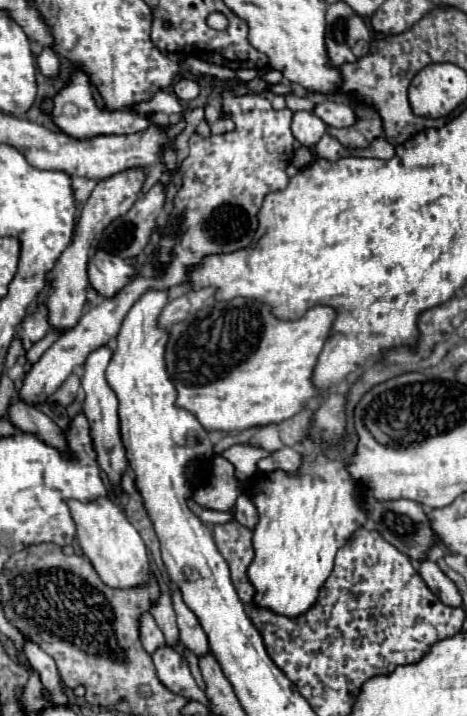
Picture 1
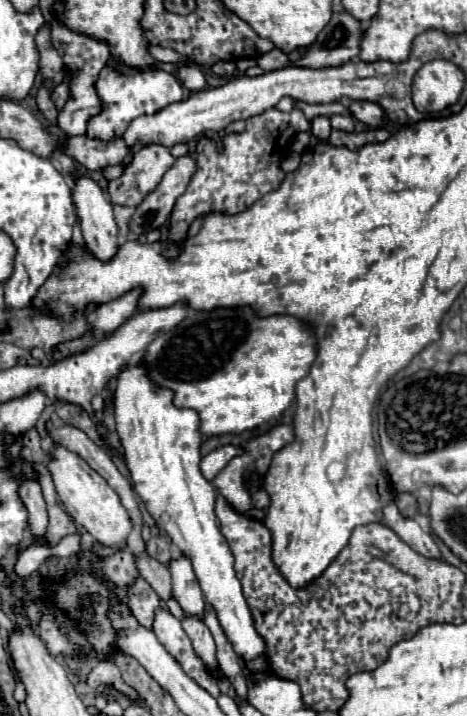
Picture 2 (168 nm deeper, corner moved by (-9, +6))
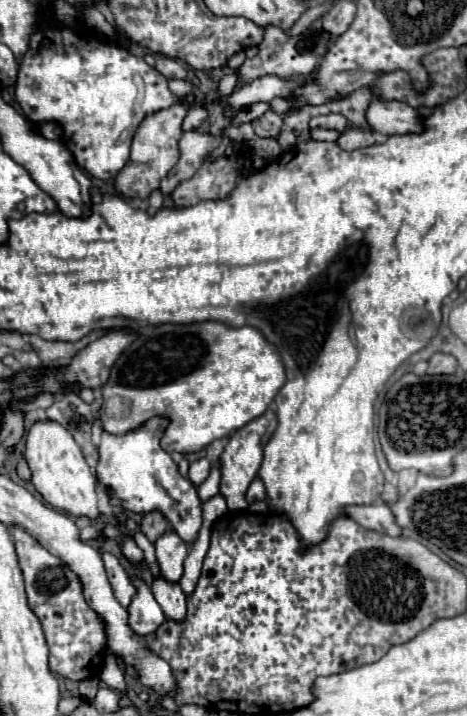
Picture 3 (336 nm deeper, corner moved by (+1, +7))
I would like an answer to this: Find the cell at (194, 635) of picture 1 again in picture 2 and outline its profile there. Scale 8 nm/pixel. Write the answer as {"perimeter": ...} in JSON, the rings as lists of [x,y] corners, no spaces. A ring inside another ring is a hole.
{"perimeter":[[[181,556],[179,560],[171,560],[169,570],[173,576],[173,598],[181,604],[181,608],[187,616],[195,616],[195,618],[203,620],[205,600],[203,600],[199,582],[193,574],[191,562],[185,556]]]}

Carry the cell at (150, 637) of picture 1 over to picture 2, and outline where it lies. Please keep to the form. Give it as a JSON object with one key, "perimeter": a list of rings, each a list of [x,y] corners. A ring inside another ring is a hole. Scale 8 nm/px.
{"perimeter":[[[139,578],[139,582],[135,582],[135,586],[131,588],[129,594],[129,606],[133,616],[141,622],[141,626],[151,628],[153,626],[153,618],[155,612],[161,608],[161,600],[159,596],[151,590],[151,586]]]}

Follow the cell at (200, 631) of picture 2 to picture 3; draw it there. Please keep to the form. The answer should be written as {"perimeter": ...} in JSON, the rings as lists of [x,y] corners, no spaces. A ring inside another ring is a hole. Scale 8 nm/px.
{"perimeter":[[[157,577],[151,583],[151,591],[167,617],[185,617],[185,593],[179,583]]]}

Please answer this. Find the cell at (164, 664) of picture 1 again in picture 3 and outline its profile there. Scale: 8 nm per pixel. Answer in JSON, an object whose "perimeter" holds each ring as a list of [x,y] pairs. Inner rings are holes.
{"perimeter":[[[133,577],[131,581],[137,591],[127,607],[129,627],[137,635],[149,635],[161,625],[161,621],[165,621],[165,615],[163,615],[163,609],[157,605],[147,583],[137,577]]]}

